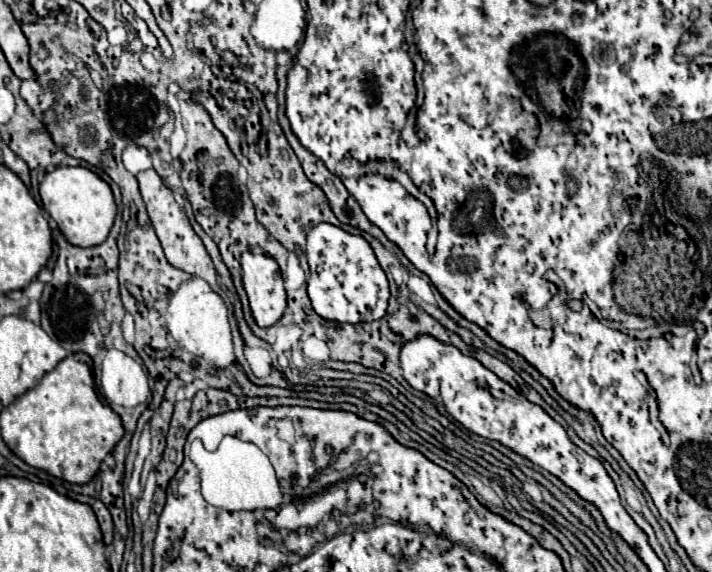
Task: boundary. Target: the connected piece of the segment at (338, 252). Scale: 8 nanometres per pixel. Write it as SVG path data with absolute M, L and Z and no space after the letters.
M322 222L312 228L306 239L306 258L309 266L307 294L316 314L336 322L372 322L384 316L390 288L384 270L380 268L370 244L340 226Z

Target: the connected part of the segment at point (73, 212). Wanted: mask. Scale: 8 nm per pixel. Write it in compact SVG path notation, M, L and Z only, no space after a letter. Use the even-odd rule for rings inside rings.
M58 166L56 170L48 172L40 182L40 198L44 210L54 218L60 232L74 246L88 248L102 244L114 224L116 202L112 190L98 174L94 174L88 168Z

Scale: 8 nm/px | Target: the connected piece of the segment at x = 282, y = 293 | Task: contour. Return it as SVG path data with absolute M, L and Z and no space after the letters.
M264 252L242 254L242 282L258 326L274 326L286 308L286 290L278 262Z

